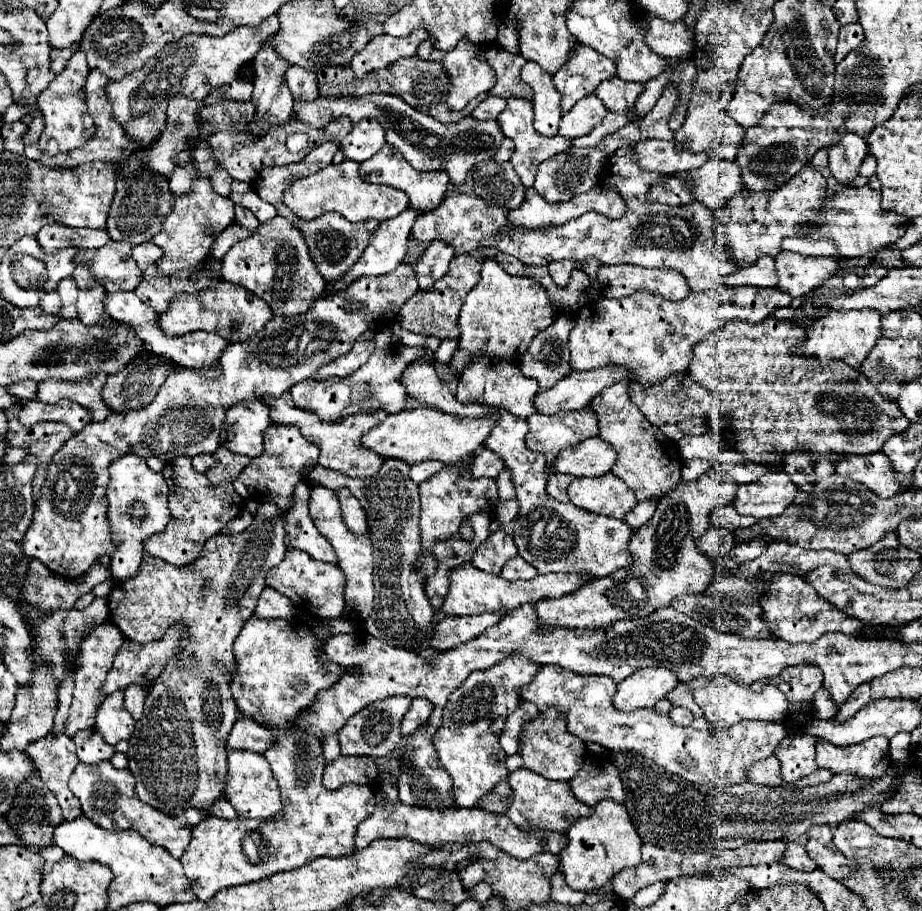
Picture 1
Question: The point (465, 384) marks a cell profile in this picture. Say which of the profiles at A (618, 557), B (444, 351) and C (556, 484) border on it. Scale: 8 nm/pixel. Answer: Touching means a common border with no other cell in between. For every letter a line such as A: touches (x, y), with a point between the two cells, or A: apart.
A: touches (512, 413)
B: apart
C: apart

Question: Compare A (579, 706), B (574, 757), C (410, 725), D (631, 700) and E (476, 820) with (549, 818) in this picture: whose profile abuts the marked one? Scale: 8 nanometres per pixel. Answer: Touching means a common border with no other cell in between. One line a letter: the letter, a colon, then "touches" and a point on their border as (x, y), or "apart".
A: apart
B: touches (545, 776)
C: apart
D: apart
E: touches (531, 830)

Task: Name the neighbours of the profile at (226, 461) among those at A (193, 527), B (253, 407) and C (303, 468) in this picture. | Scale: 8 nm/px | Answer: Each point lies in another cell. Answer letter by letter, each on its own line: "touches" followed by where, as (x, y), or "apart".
A: touches (218, 483)
B: touches (235, 452)
C: touches (244, 467)

